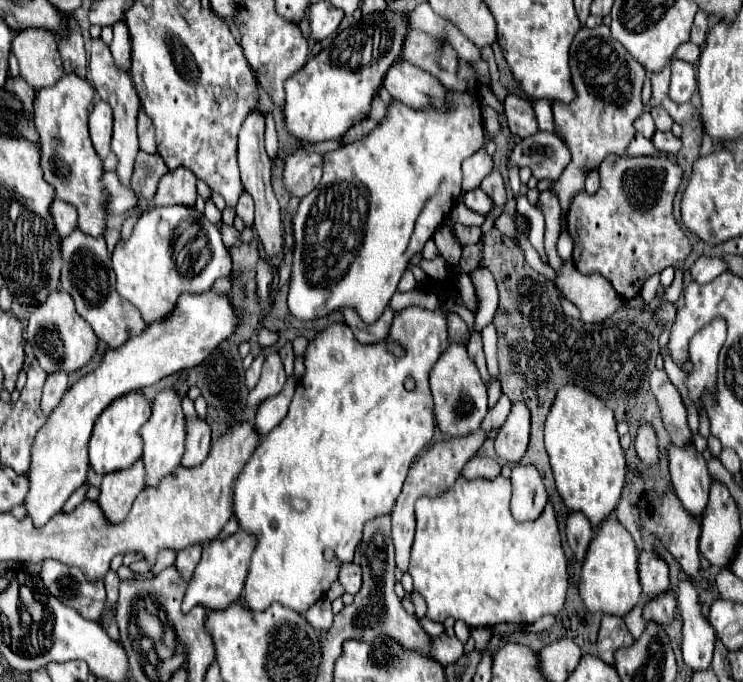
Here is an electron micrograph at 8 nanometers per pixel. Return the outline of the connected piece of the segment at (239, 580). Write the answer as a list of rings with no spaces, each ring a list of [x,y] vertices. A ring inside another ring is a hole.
[[[244,529],[236,531],[234,535],[222,541],[214,539],[210,543],[204,543],[202,559],[188,585],[182,611],[190,611],[194,605],[204,605],[206,609],[226,609],[230,603],[238,601],[244,591],[244,583],[246,583],[246,575],[248,575],[248,567],[250,567],[250,559],[256,549],[256,543],[258,541]]]

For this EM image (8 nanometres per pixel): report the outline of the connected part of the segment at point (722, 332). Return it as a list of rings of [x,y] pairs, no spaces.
[[[722,319],[712,321],[712,325],[704,327],[704,331],[692,337],[690,361],[694,363],[694,369],[690,371],[688,387],[694,403],[700,403],[702,393],[708,387],[716,385],[716,363],[724,341],[726,341],[726,323]]]

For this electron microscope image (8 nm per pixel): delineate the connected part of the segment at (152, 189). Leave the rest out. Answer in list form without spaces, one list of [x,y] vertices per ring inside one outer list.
[[[140,151],[136,159],[136,173],[132,177],[132,191],[144,195],[146,199],[152,199],[156,195],[160,179],[166,173],[168,173],[168,167],[158,153],[150,155]]]

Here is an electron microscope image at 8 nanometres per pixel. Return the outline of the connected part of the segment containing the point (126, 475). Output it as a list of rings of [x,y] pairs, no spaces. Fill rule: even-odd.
[[[138,459],[128,469],[104,475],[98,503],[102,505],[104,515],[108,515],[108,521],[120,523],[128,515],[136,495],[140,495],[144,489],[146,489],[146,467],[142,459]]]

